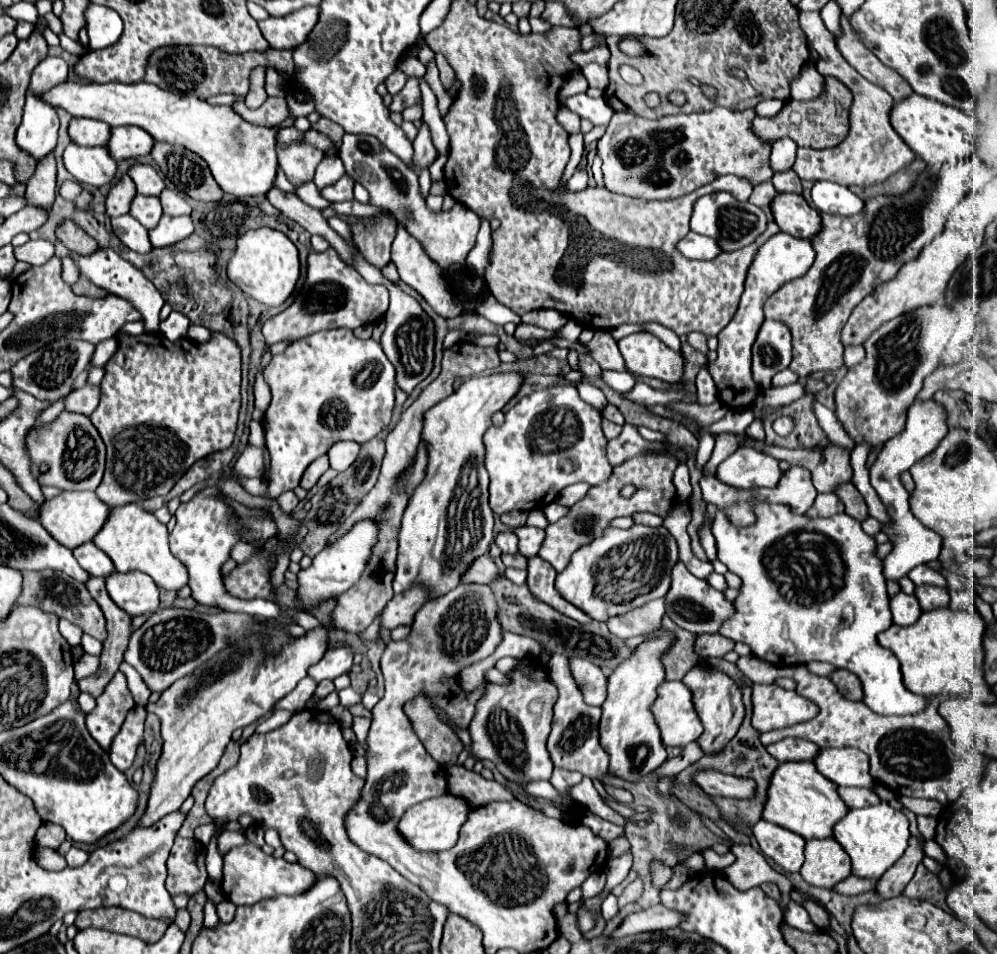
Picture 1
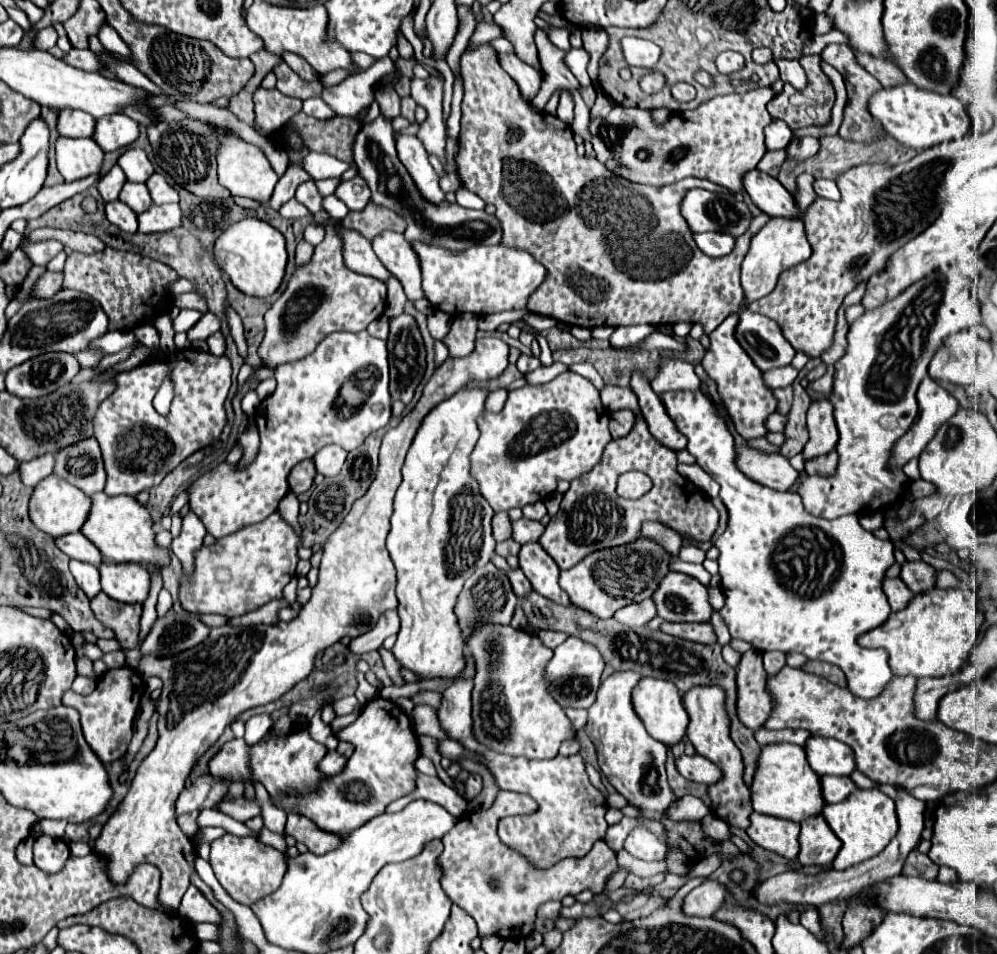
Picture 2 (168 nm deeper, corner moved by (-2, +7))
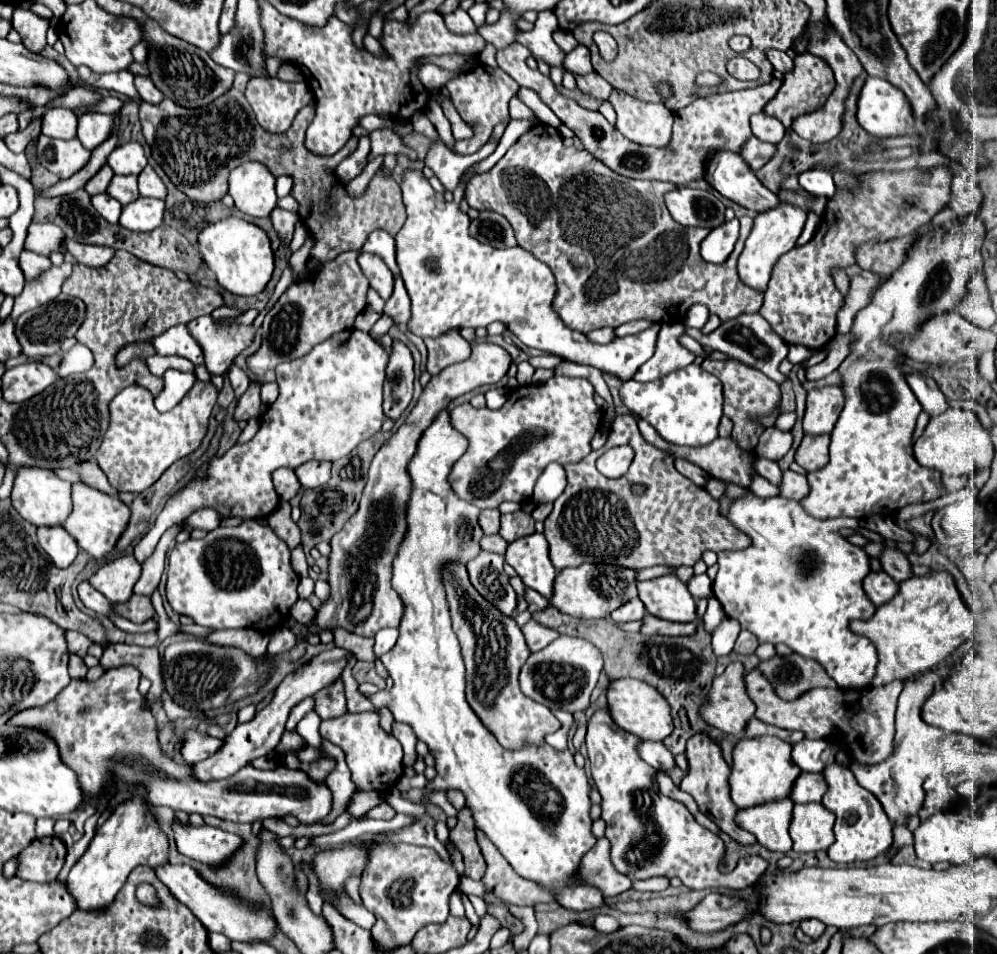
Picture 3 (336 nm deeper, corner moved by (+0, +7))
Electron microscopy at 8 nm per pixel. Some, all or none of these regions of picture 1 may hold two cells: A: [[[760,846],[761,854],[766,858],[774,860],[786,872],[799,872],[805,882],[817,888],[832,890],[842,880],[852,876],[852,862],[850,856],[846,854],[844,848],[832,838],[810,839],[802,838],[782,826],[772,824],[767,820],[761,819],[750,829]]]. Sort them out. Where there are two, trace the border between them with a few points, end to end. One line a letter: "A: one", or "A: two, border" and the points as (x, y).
A: two, border (807, 841), (803, 850), (803, 864), (799, 871)

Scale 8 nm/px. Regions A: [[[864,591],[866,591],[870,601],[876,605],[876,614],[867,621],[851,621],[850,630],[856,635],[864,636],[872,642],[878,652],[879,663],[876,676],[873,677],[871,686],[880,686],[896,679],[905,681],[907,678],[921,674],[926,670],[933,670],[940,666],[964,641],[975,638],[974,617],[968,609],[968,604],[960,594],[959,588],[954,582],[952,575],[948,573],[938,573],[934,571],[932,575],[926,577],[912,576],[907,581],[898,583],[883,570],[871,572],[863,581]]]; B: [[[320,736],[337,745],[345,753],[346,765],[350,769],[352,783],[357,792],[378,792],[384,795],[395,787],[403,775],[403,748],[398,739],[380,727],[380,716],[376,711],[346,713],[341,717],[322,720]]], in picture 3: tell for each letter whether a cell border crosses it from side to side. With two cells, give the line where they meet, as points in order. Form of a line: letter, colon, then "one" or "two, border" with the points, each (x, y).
A: two, border (899, 583), (895, 596), (885, 604), (877, 607)
B: one

